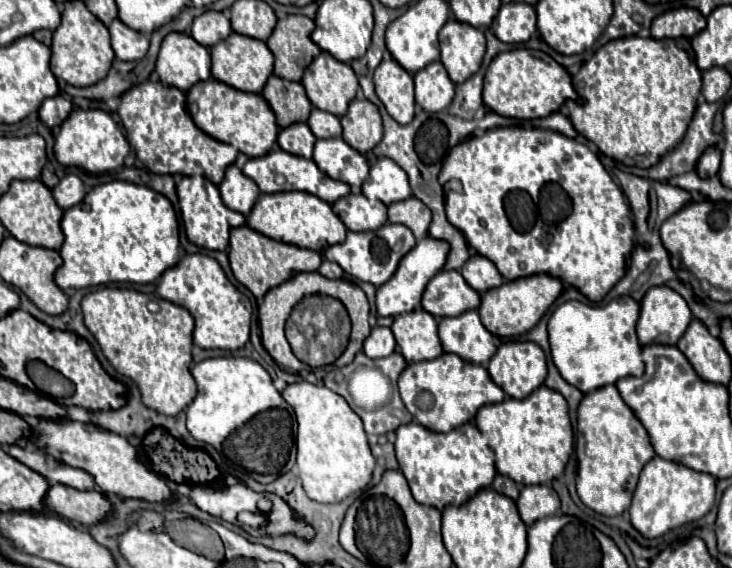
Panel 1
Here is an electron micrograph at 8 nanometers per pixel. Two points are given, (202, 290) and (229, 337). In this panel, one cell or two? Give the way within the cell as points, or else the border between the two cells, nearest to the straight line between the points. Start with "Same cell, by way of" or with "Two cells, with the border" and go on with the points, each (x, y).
Same cell, by way of (202, 300), (208, 313), (218, 322)

